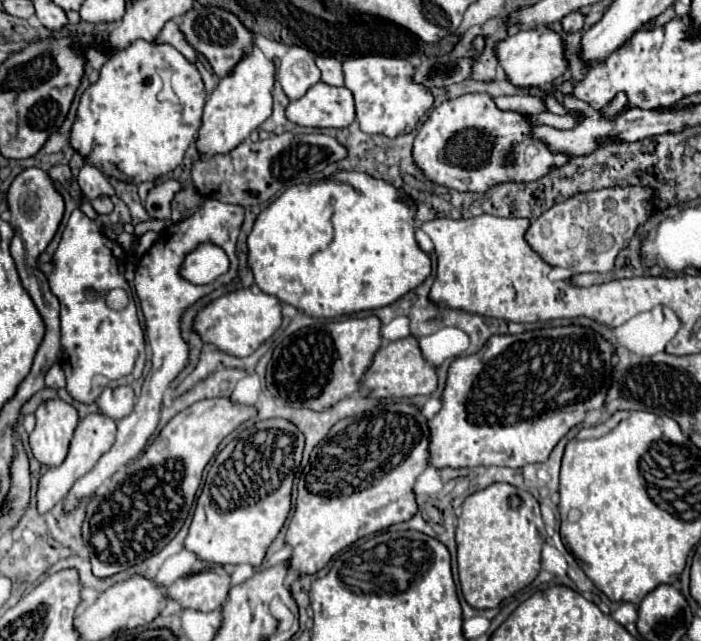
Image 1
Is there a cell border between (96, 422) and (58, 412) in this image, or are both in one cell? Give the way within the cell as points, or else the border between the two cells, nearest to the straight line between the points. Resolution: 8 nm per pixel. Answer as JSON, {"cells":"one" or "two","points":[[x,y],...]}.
{"cells":"two","points":[[47,468],[59,467],[64,462],[64,459],[66,459],[69,451],[70,441],[72,440],[74,431],[76,430],[79,420]]}

